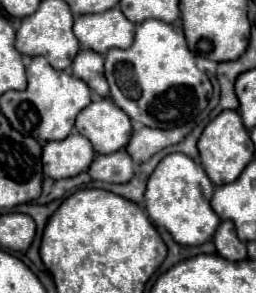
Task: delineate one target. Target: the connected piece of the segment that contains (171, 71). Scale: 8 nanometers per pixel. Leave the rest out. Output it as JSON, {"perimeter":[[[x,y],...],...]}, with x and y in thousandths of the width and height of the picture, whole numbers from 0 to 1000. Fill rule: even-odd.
{"perimeter":[[[570,65],[563,78],[531,85],[531,133],[500,167],[430,167],[414,188],[414,270],[430,283],[430,324],[438,345],[500,386],[516,413],[547,413],[570,433],[594,440],[680,440],[695,427],[719,427],[750,413],[820,345],[828,324],[828,283],[805,263],[797,242],[766,229],[766,195],[742,181],[711,92],[641,78],[617,65]]]}

